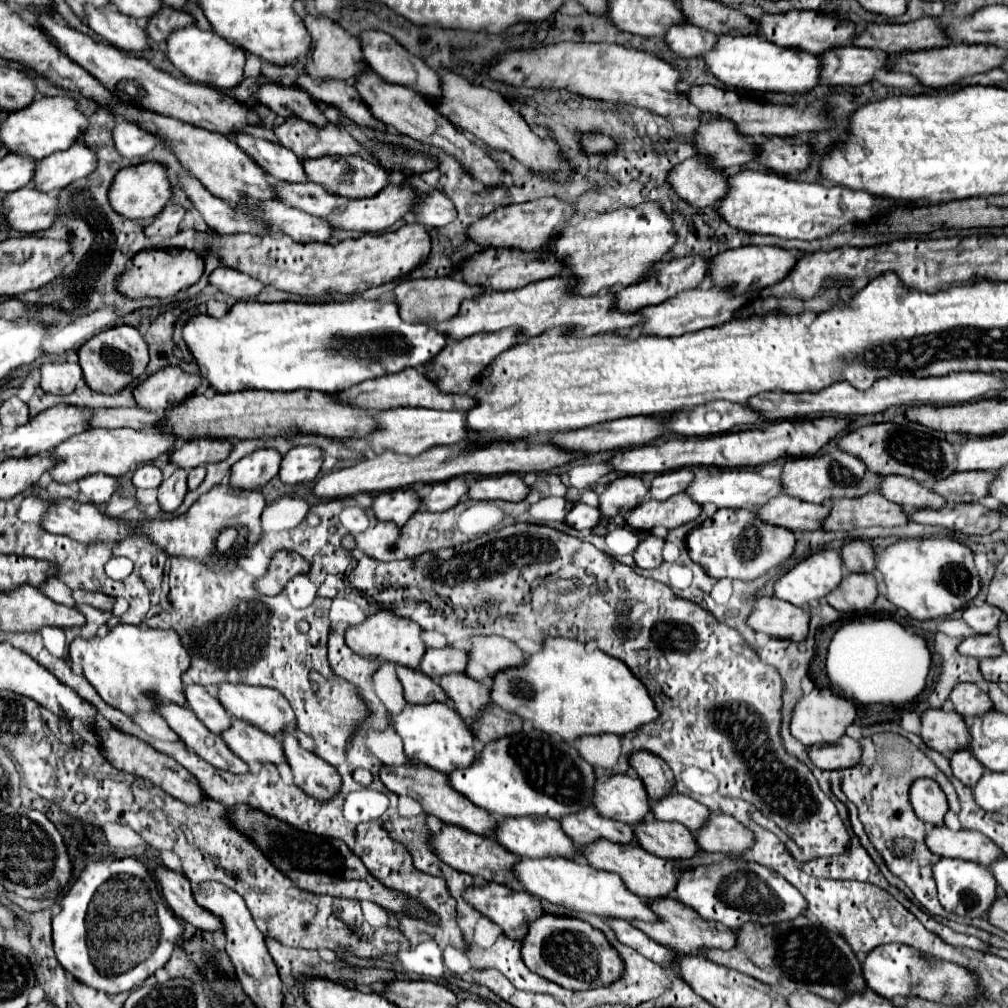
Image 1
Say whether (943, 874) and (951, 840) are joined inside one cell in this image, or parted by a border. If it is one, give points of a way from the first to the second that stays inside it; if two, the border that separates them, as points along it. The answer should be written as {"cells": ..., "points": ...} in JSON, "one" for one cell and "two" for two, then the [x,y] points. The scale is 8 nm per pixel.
{"cells":"two","points":[[939,858],[949,857],[963,859],[964,861],[973,861],[974,863],[979,863],[980,865],[987,867]]}

